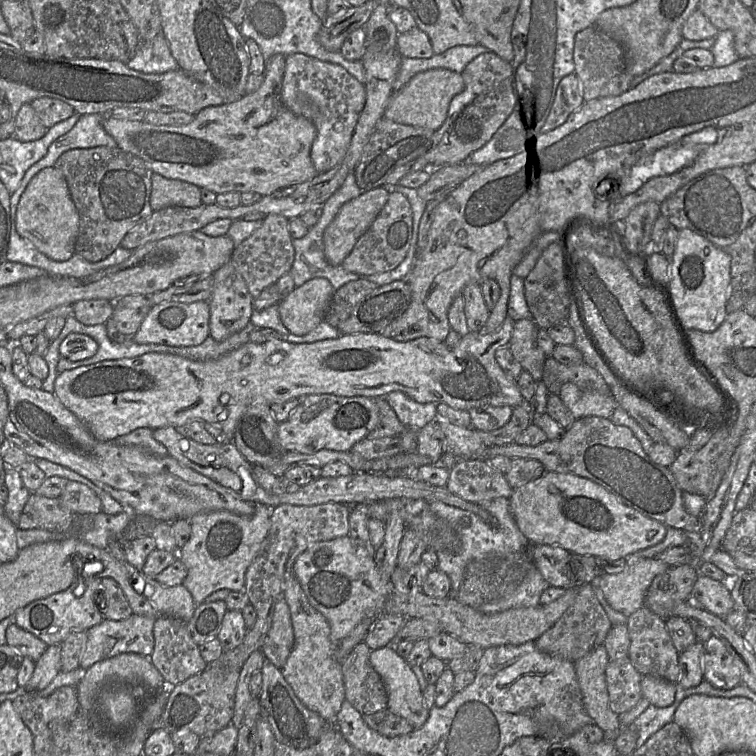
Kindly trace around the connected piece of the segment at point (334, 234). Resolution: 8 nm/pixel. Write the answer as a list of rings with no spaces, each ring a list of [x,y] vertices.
[[[384,187],[345,203],[323,234],[324,255],[332,266],[342,265],[360,236],[370,227],[389,197]]]

